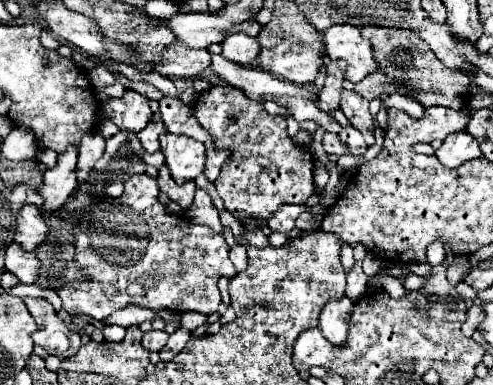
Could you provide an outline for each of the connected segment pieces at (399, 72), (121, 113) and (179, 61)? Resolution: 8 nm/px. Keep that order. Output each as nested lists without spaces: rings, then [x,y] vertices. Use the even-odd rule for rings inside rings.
[[[362,27],[362,37],[368,37],[372,43],[374,59],[378,63],[378,71],[382,71],[388,79],[404,87],[406,97],[414,97],[420,105],[432,107],[442,105],[450,109],[462,109],[468,101],[468,75],[462,69],[448,69],[438,61],[438,57],[428,49],[426,41],[422,41],[410,29],[388,29],[388,27]]]
[[[128,89],[124,97],[112,97],[108,103],[102,103],[102,113],[106,119],[116,123],[118,129],[130,129],[134,133],[142,131],[152,117],[150,99],[132,89]]]
[[[168,45],[162,59],[152,65],[154,73],[164,77],[196,77],[210,65],[208,49],[190,49],[184,45]]]

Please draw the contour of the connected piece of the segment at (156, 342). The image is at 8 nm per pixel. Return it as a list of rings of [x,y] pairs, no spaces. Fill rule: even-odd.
[[[148,331],[144,333],[142,337],[142,347],[148,349],[148,351],[162,351],[162,347],[166,345],[168,341],[168,333],[166,331]]]

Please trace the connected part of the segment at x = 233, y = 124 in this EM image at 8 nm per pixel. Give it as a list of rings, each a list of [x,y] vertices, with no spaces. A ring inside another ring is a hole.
[[[216,85],[196,99],[194,117],[210,133],[216,149],[230,151],[216,179],[216,191],[224,207],[240,221],[266,221],[280,205],[302,205],[314,195],[314,157],[288,137],[282,115],[266,113],[260,103],[250,101],[242,91],[230,89],[230,85]]]

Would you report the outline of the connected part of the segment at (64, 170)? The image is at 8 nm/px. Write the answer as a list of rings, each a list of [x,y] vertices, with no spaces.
[[[66,149],[66,153],[58,157],[58,165],[44,173],[44,181],[38,187],[38,193],[44,199],[44,205],[40,207],[42,213],[50,213],[58,209],[76,189],[78,185],[76,157],[78,157],[78,149]]]

